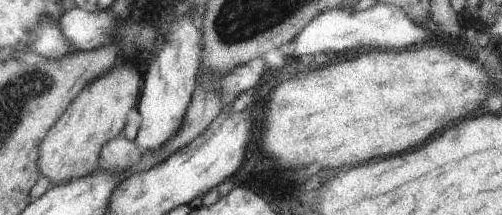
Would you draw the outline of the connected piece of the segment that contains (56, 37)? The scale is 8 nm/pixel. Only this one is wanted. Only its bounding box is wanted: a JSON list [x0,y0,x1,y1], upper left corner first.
[27,20,77,58]

